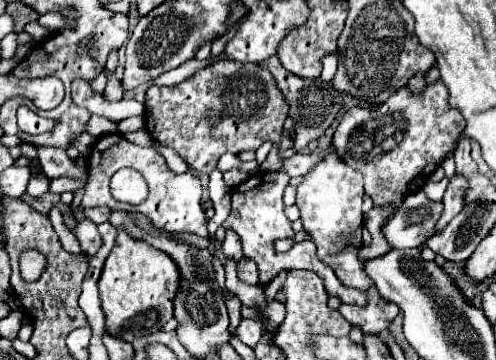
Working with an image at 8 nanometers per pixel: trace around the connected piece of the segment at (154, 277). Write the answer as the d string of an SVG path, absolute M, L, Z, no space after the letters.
M120 231L98 281L102 311L106 315L106 333L130 343L160 329L172 319L172 301L178 293L178 283L180 275L166 253L144 241L134 241L128 233Z

